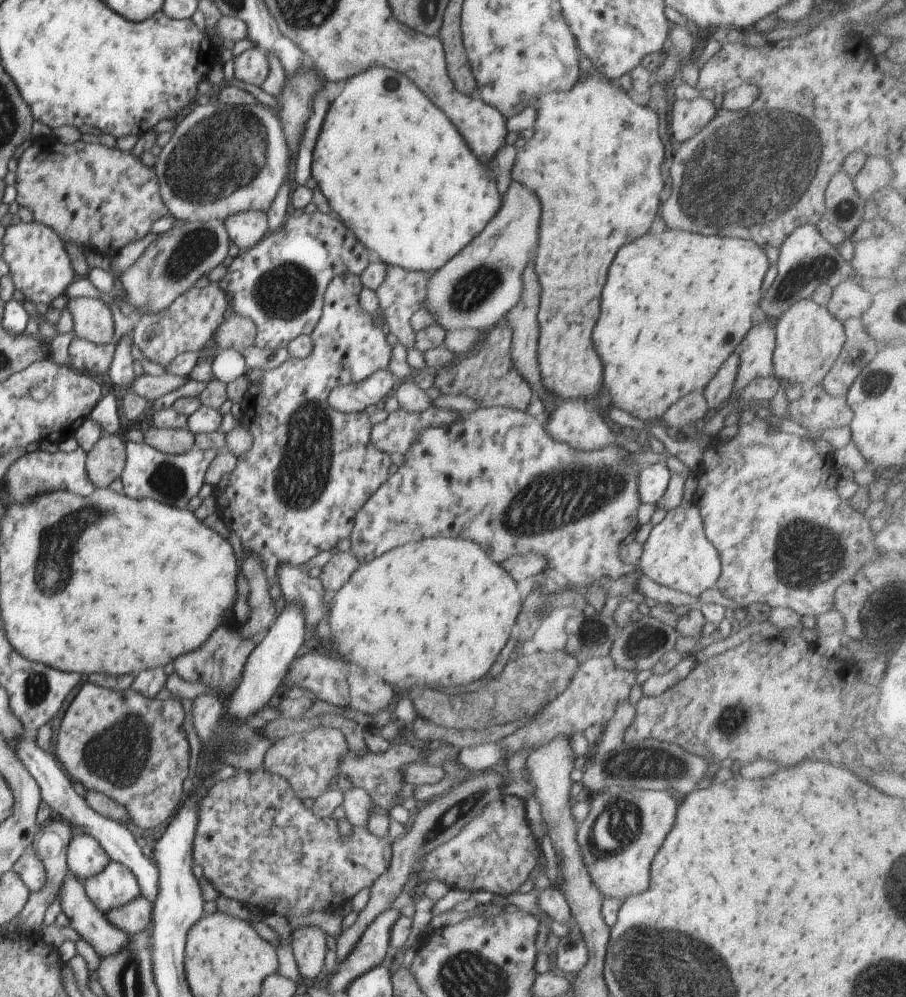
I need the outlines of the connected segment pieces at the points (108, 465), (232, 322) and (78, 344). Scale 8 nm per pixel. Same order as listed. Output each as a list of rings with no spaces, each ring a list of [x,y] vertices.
[[[104,433],[87,452],[85,469],[96,489],[108,488],[116,478],[121,478],[125,467],[125,444],[120,435]]]
[[[230,314],[230,318],[226,318],[215,330],[213,342],[219,351],[233,348],[240,353],[254,345],[256,333],[257,326],[254,321]]]
[[[74,336],[68,347],[70,368],[98,377],[109,371],[117,343],[98,344]]]

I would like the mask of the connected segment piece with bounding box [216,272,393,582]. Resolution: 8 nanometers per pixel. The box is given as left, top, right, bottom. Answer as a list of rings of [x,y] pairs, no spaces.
[[[344,272],[341,275],[336,275],[325,290],[321,317],[310,334],[313,340],[312,352],[303,359],[289,357],[277,369],[269,371],[257,369],[256,371],[246,372],[249,385],[240,402],[241,414],[244,416],[243,422],[246,425],[246,429],[252,435],[253,445],[248,452],[237,457],[237,465],[228,476],[228,485],[224,488],[224,492],[217,494],[216,512],[226,522],[228,528],[241,538],[241,544],[246,553],[256,553],[262,559],[263,568],[270,582],[276,579],[277,566],[280,563],[288,563],[289,565],[303,568],[304,564],[310,558],[314,558],[316,554],[320,554],[324,550],[332,551],[340,540],[350,538],[358,509],[388,480],[390,475],[388,468],[390,468],[392,462],[389,454],[378,450],[371,443],[370,435],[373,426],[370,424],[369,416],[364,411],[344,414],[335,411],[327,402],[327,398],[333,388],[350,383],[364,382],[364,379],[368,378],[369,375],[374,374],[378,369],[386,369],[389,365],[393,348],[386,342],[387,330],[383,326],[374,326],[372,324],[373,314],[363,312],[362,308],[360,308],[358,296],[362,288],[361,278],[354,273]]]

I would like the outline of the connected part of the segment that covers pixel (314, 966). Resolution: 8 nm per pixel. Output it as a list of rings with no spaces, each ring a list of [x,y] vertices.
[[[299,926],[292,929],[291,945],[300,976],[317,981],[322,976],[326,956],[327,934],[318,927]]]

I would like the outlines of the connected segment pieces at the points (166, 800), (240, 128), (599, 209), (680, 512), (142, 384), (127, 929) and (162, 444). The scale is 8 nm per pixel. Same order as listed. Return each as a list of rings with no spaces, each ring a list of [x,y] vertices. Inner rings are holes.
[[[88,682],[80,688],[62,718],[55,758],[73,782],[80,782],[88,791],[102,793],[124,805],[134,825],[154,828],[166,824],[182,804],[182,784],[190,768],[190,744],[182,724],[184,708],[179,697],[172,696],[163,702],[146,699],[131,688],[112,691]]]
[[[219,100],[210,101],[205,105],[197,105],[194,110],[186,114],[186,116],[180,120],[180,123],[175,126],[175,129],[163,139],[161,152],[156,157],[154,167],[156,176],[158,177],[162,202],[166,205],[169,215],[173,216],[175,219],[190,222],[209,221],[212,219],[218,219],[221,222],[224,222],[225,219],[231,217],[233,214],[250,209],[266,212],[267,208],[274,200],[278,189],[282,186],[284,179],[288,179],[289,172],[292,172],[286,138],[283,135],[281,124],[273,108],[269,108],[259,102],[256,102],[253,105],[227,105],[221,103]]]
[[[581,74],[581,77],[566,92],[540,95],[535,134],[524,149],[518,150],[511,178],[536,192],[542,202],[536,272],[542,284],[542,304],[538,312],[540,342],[537,350],[543,390],[558,399],[556,402],[581,399],[592,403],[590,398],[596,398],[604,386],[602,362],[592,346],[590,334],[598,322],[600,294],[606,282],[606,272],[620,246],[644,236],[654,222],[660,208],[660,192],[664,188],[660,174],[664,148],[658,136],[658,114],[654,110],[637,104],[618,83],[604,80],[599,74]],[[564,370],[574,370],[576,374],[564,376]]]
[[[682,501],[678,508],[669,510],[665,518],[653,526],[636,565],[654,582],[692,596],[699,596],[704,590],[714,586],[721,573],[719,552],[705,534],[699,508],[687,501]]]
[[[165,373],[160,376],[144,374],[135,378],[134,384],[130,390],[145,398],[148,402],[154,402],[158,398],[162,398],[164,394],[178,390],[180,386],[184,386],[188,382],[187,376],[179,376]]]
[[[146,897],[135,898],[127,905],[106,913],[107,919],[122,932],[135,935],[150,930],[153,903]]]
[[[151,426],[143,432],[143,441],[152,448],[173,455],[195,446],[194,434],[188,429],[163,429]]]

